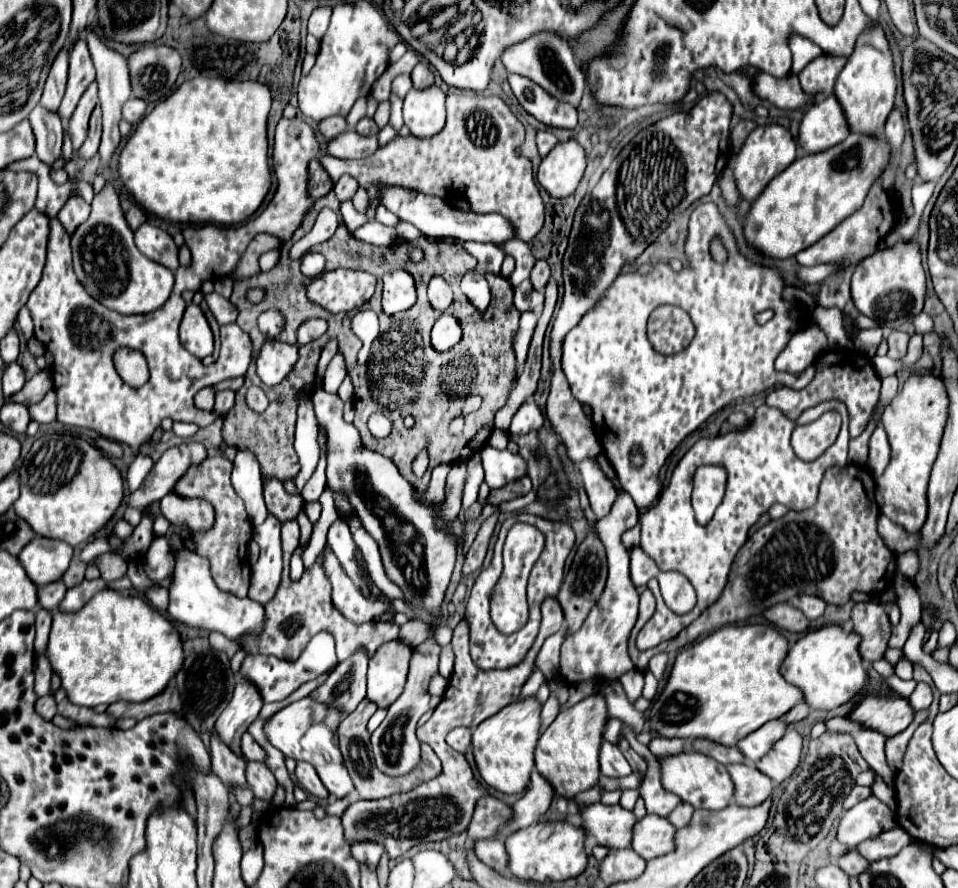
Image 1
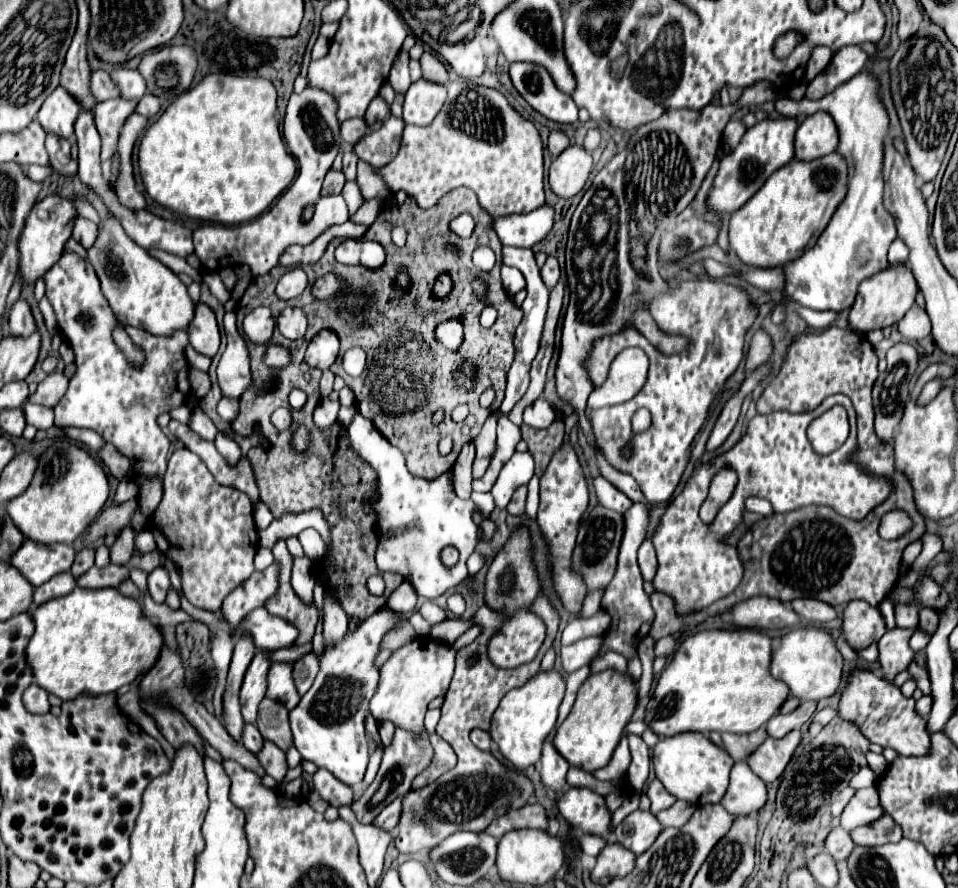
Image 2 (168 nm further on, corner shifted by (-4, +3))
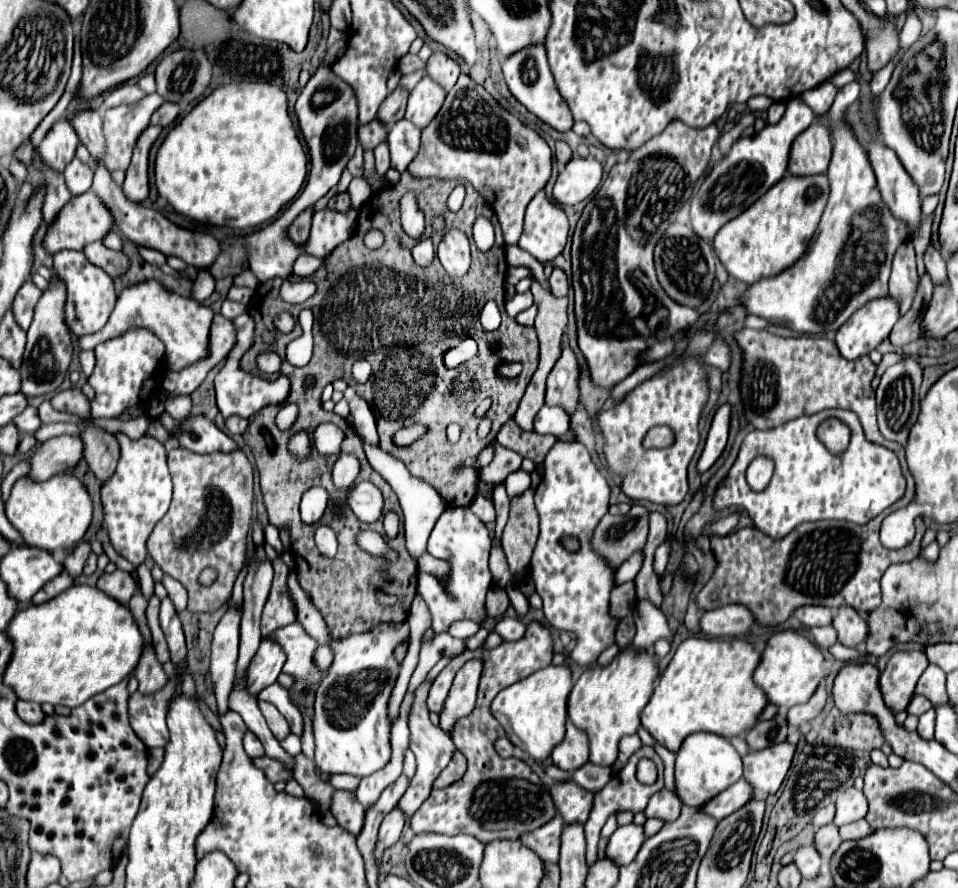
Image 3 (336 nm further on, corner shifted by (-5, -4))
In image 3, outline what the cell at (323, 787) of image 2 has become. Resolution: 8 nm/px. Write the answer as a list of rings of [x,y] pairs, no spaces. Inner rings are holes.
[[[344,789],[334,791],[332,803],[330,803],[330,813],[336,817],[338,825],[344,827],[346,831],[350,831],[352,835],[358,835],[358,831],[362,829],[364,807],[356,799],[354,791],[344,791]]]

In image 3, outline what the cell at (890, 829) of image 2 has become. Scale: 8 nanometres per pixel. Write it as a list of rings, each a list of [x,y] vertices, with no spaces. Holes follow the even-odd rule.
[[[864,819],[858,821],[858,823],[850,823],[850,825],[840,827],[840,837],[844,841],[858,841],[858,839],[864,839],[864,837],[868,837],[872,833],[874,833],[874,829]]]

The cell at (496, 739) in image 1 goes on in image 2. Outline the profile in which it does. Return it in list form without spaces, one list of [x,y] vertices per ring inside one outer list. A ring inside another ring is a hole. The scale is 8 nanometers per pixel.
[[[547,670],[537,672],[533,678],[527,680],[527,684],[509,690],[503,696],[499,708],[493,714],[489,732],[493,740],[499,744],[499,750],[505,756],[505,762],[509,762],[509,766],[517,770],[527,770],[529,766],[539,762],[543,740],[557,722],[563,694],[565,694],[565,678],[557,670]]]

